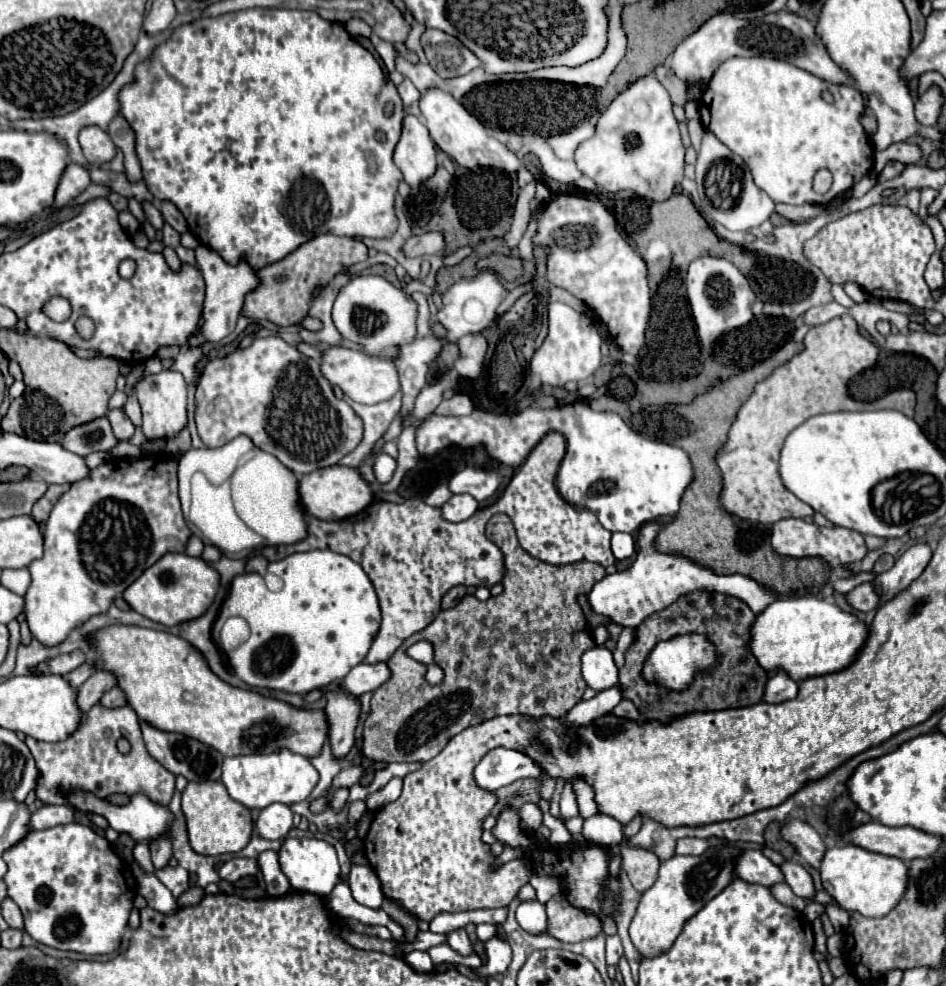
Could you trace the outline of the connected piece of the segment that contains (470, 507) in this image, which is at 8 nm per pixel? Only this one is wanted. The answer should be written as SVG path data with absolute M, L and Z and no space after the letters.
M452 495L442 507L442 517L450 523L460 523L478 511L478 501L472 495Z

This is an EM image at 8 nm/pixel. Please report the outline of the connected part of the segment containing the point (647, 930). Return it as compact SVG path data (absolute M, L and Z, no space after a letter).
M714 847L698 857L674 855L660 863L658 879L642 893L638 911L630 923L630 939L642 959L652 959L666 953L682 931L684 921L698 913L734 879L736 855L740 855L740 849L736 847Z

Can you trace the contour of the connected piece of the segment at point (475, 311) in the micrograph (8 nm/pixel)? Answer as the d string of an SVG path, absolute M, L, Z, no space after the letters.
M480 271L474 279L462 279L454 283L444 295L442 295L442 309L438 311L438 321L448 331L448 341L456 343L458 337L468 333L480 333L488 321L494 317L496 307L506 297L506 289L498 281L498 277L490 271Z

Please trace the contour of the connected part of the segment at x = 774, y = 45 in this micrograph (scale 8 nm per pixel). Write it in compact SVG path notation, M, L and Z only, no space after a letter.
M780 11L772 15L764 15L760 19L736 19L728 13L718 13L712 19L708 19L696 33L686 37L672 55L672 69L674 73L688 83L708 83L712 73L718 69L718 65L728 57L772 57L788 61L828 83L836 85L850 85L848 73L840 65L832 61L832 57L826 51L826 45L822 43L820 35L816 33L814 23L808 19L800 19L798 15L792 15L790 11Z

